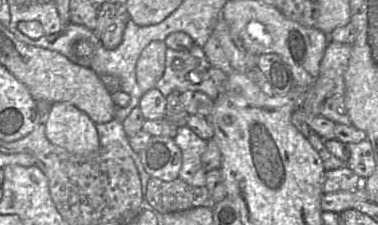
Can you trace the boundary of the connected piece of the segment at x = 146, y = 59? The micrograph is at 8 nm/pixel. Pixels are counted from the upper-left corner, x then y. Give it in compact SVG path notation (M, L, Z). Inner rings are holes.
M156 40L142 51L136 65L136 79L143 93L155 88L163 76L167 48L164 41Z

